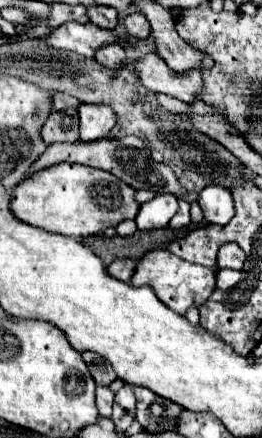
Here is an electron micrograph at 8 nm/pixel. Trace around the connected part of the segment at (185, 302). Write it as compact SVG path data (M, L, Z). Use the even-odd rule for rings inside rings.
M153 249L153 251L145 253L143 259L139 259L137 269L135 269L133 277L131 277L131 285L133 287L149 285L155 291L155 295L169 309L185 315L189 307L193 307L193 305L199 307L213 293L213 289L215 289L215 271L209 271L207 267L183 261L177 255L169 253L167 249Z

